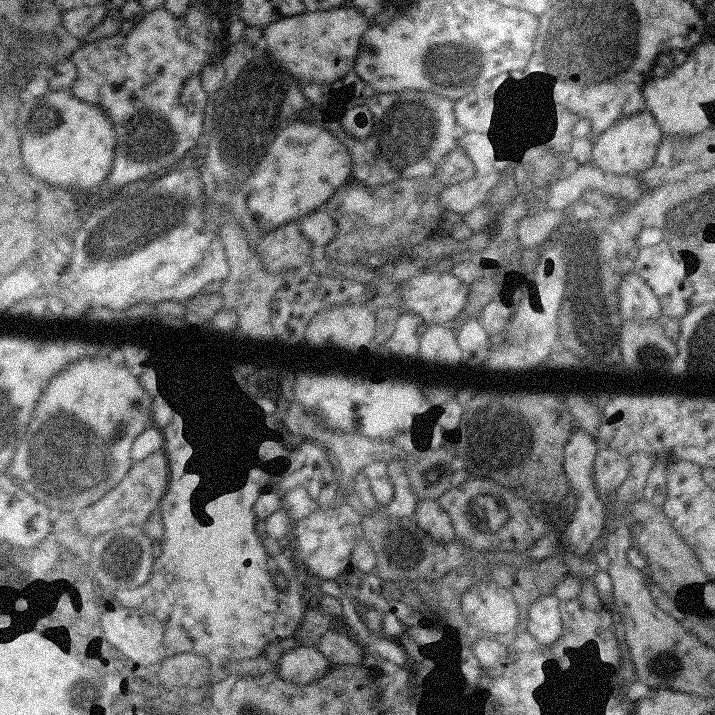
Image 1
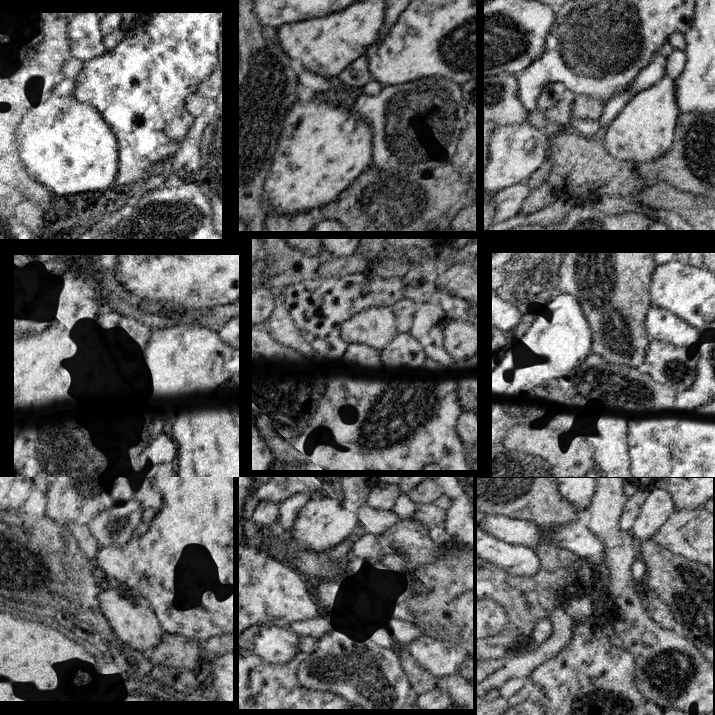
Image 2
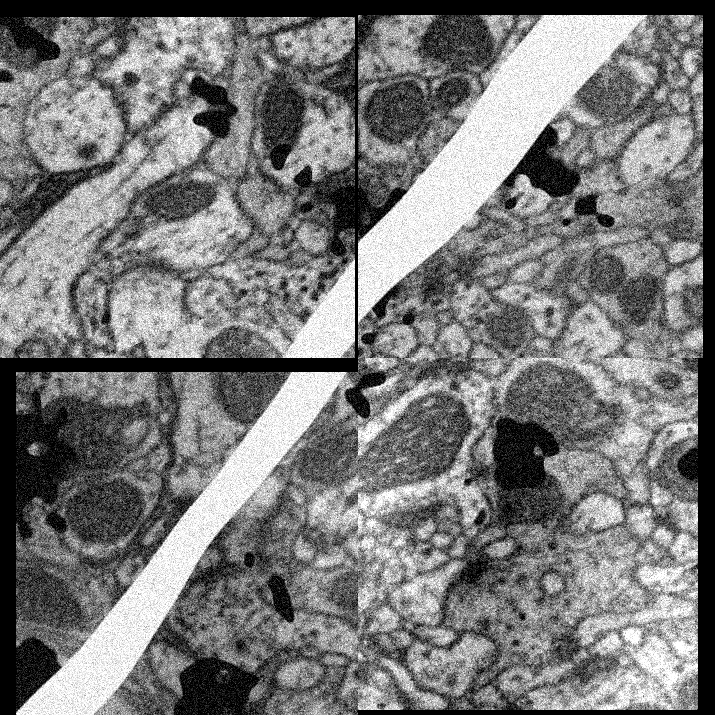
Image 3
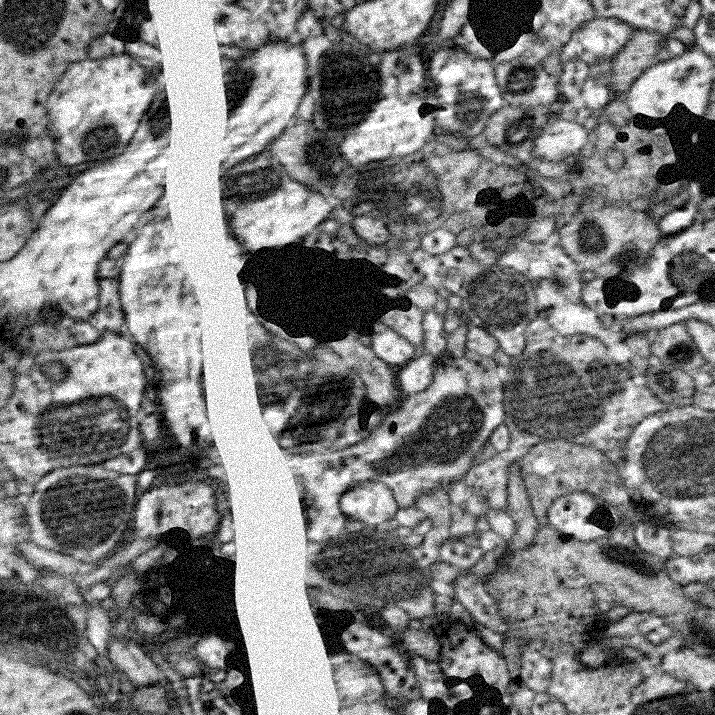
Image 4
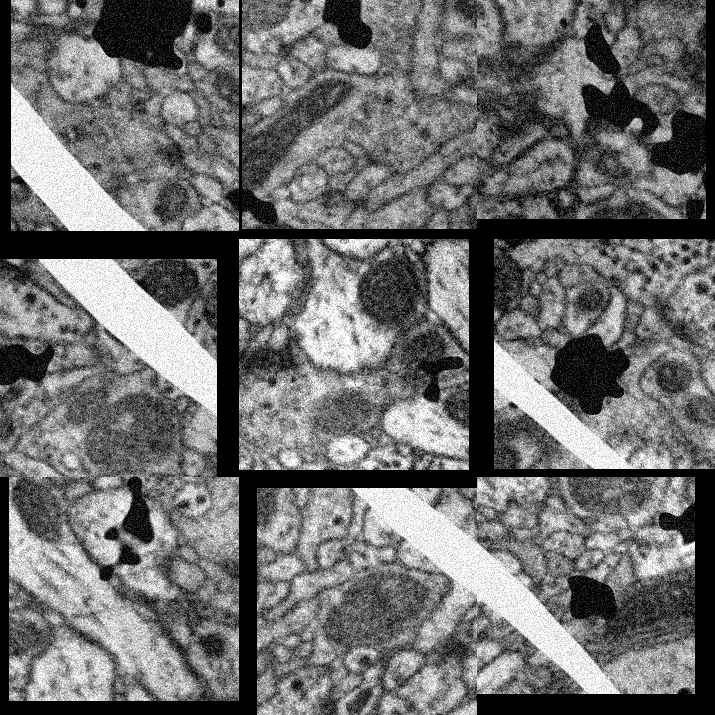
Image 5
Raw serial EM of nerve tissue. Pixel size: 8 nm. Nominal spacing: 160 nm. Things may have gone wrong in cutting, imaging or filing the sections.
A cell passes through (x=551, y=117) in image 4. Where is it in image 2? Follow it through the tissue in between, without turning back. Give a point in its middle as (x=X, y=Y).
(x=515, y=152)

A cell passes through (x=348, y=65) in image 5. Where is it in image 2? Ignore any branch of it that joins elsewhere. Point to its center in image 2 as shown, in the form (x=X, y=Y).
(x=577, y=484)

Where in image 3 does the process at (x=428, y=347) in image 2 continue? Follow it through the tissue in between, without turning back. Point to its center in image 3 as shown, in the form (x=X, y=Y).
(x=456, y=342)

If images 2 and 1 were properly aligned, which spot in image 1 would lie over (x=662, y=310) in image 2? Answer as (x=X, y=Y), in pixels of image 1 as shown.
(x=642, y=296)

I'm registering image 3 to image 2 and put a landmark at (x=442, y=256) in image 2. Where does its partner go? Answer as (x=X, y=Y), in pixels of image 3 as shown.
(x=463, y=278)

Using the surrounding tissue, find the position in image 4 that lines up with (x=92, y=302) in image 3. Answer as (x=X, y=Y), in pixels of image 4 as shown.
(x=106, y=300)

